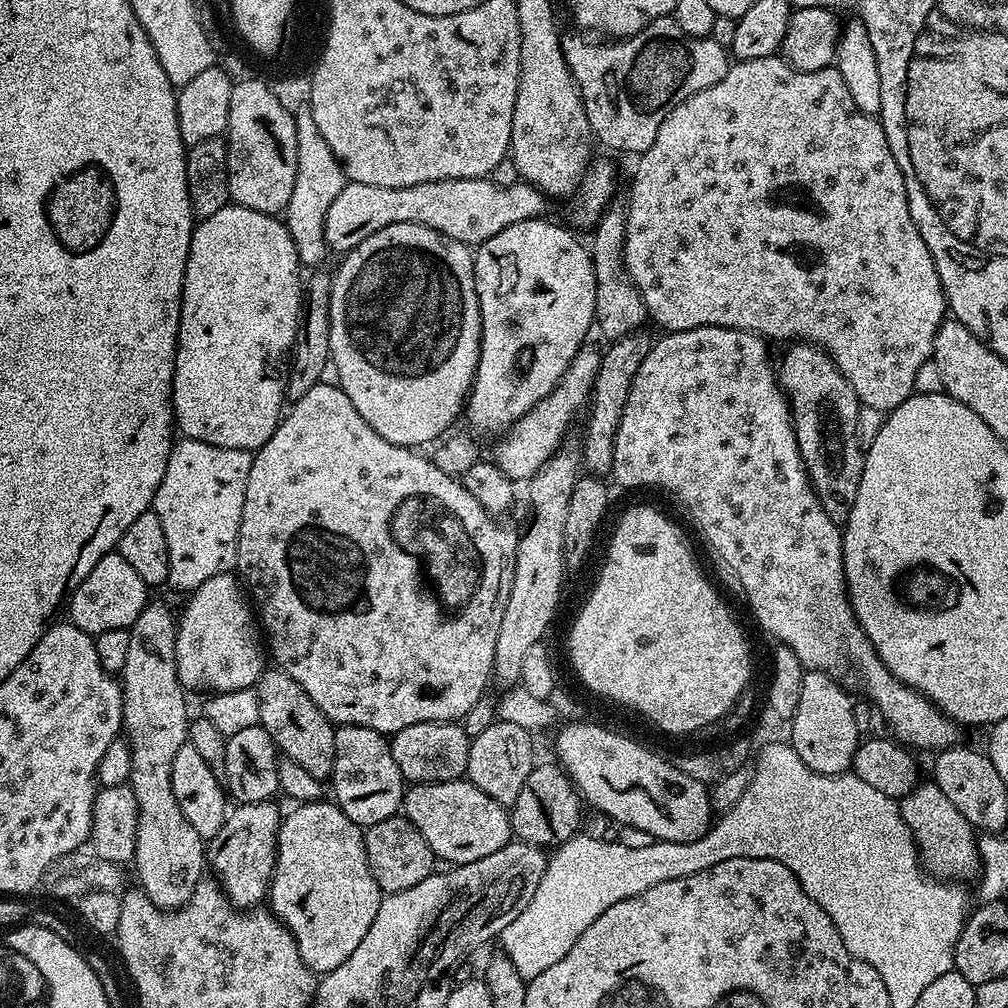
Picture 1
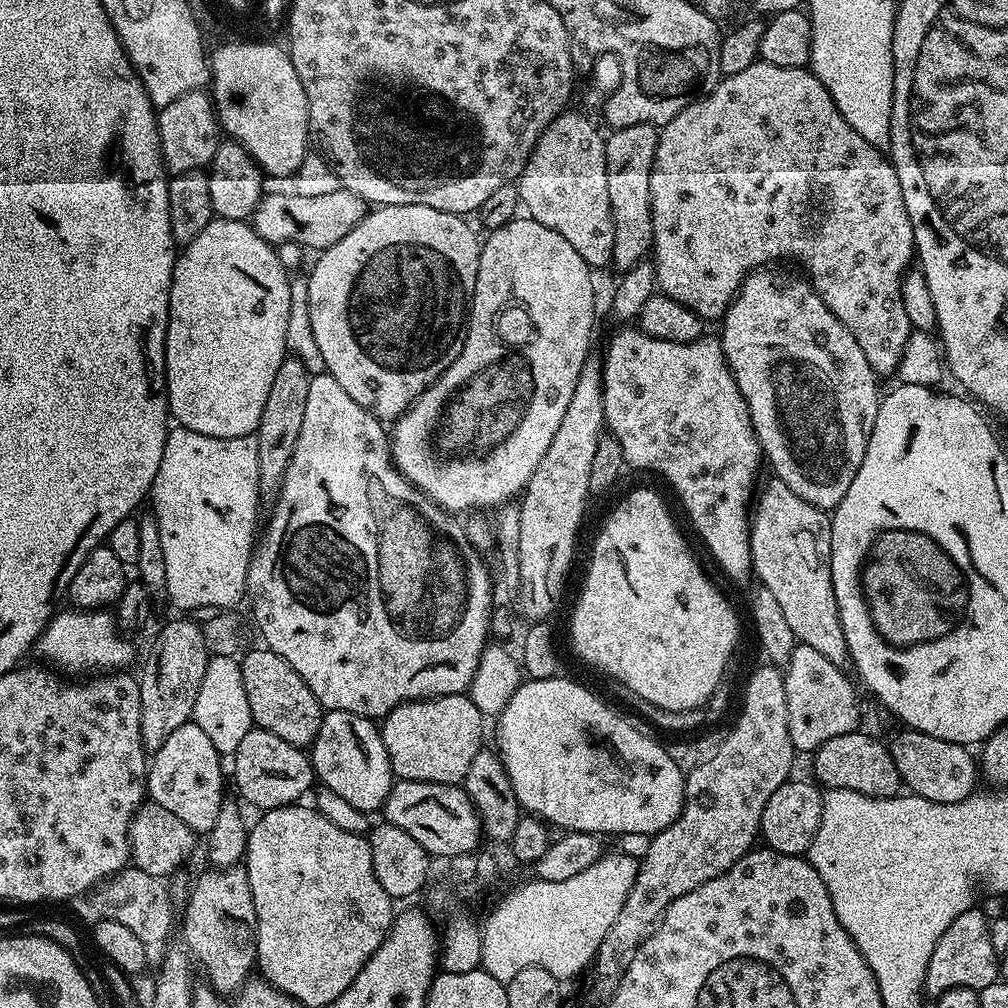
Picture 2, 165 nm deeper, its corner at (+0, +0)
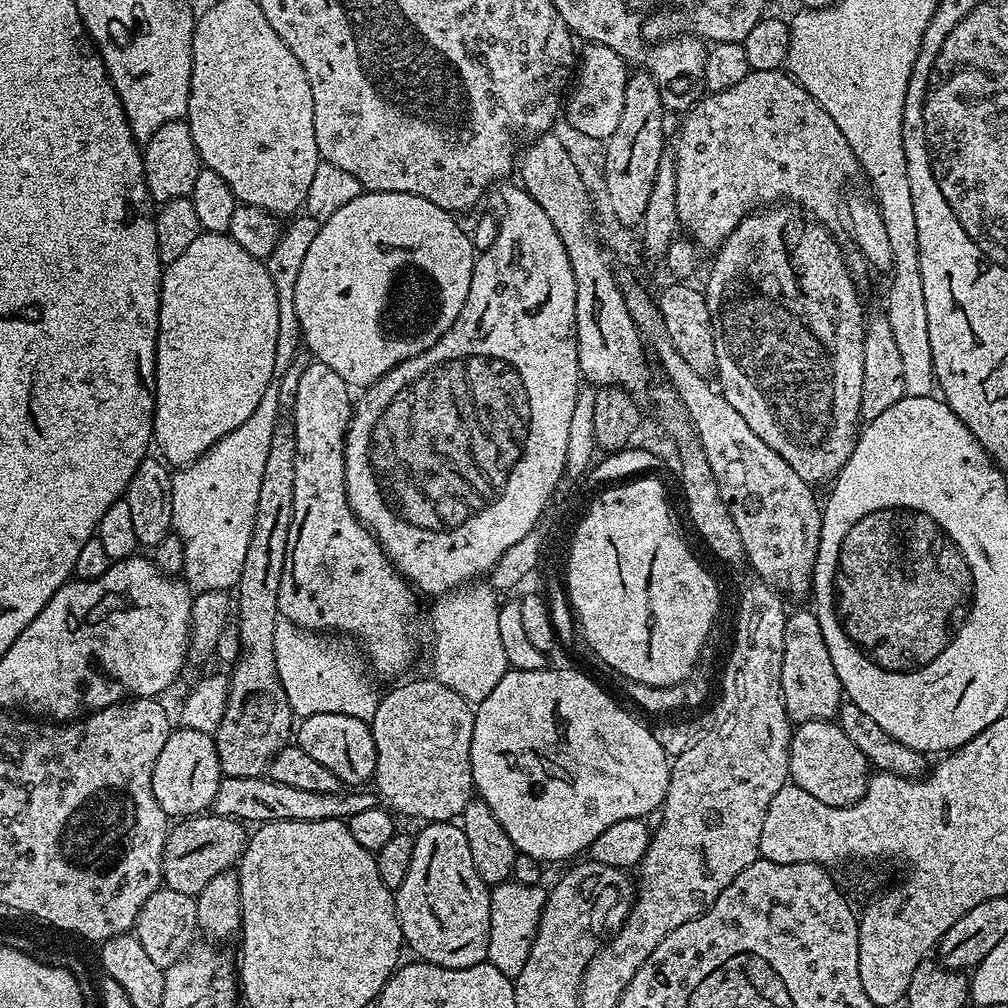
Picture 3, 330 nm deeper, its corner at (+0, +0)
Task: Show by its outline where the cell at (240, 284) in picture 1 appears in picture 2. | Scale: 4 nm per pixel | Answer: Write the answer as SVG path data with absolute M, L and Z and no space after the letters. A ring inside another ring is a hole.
M214 218L194 238L194 242L183 245L182 251L176 257L176 265L172 271L172 285L168 293L168 333L164 343L164 377L168 379L168 411L171 419L179 427L189 428L198 434L206 434L214 438L238 438L251 436L256 431L262 418L262 409L266 407L266 397L270 395L270 386L274 383L274 374L278 374L278 366L289 355L286 342L286 324L289 321L291 286L290 272L282 266L279 251L273 245L267 244L251 223L242 220L222 220Z

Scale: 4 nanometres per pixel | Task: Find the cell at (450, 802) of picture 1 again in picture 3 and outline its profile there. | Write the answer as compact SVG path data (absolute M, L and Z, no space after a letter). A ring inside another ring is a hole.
M267 775L251 776L250 778L224 776L218 786L218 792L214 794L211 811L215 815L230 816L233 820L241 822L253 820L253 825L256 826L267 824L269 820L289 820L290 822L347 821L348 817L358 814L362 810L370 810L377 807L377 797L371 791L369 791L370 793L364 791L368 790L341 790L330 794L318 794L314 790L298 790L298 786L285 786L282 782L274 782Z

